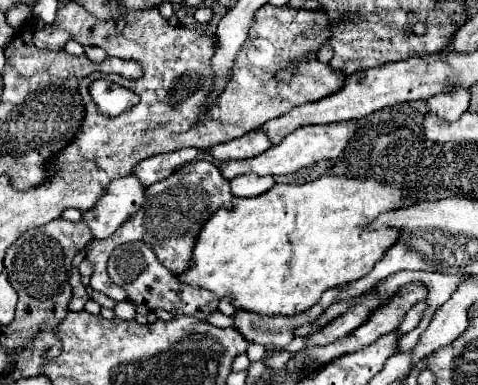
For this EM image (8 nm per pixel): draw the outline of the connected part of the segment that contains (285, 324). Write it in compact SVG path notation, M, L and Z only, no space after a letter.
M333 288L323 294L323 298L307 312L301 312L297 316L261 316L253 310L237 310L233 320L233 328L247 338L247 342L255 342L261 346L279 346L285 348L293 340L293 330L297 326L309 324L317 320L335 300L335 296L343 288Z

